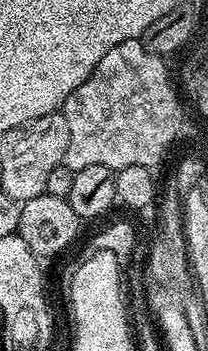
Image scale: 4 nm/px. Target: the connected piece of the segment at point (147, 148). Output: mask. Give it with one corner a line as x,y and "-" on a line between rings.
140,38
123,40
123,44
115,44
99,64
95,64
95,72
67,96
63,113
67,120
67,129
71,132
71,140
67,140
67,152
63,165
71,171
91,168
91,164
103,164
103,168
111,171
131,168
132,166
156,167
162,161
161,150
173,137
177,126
177,107
173,100
176,89
174,79
169,79
169,70
165,67
166,59
160,54
147,52

